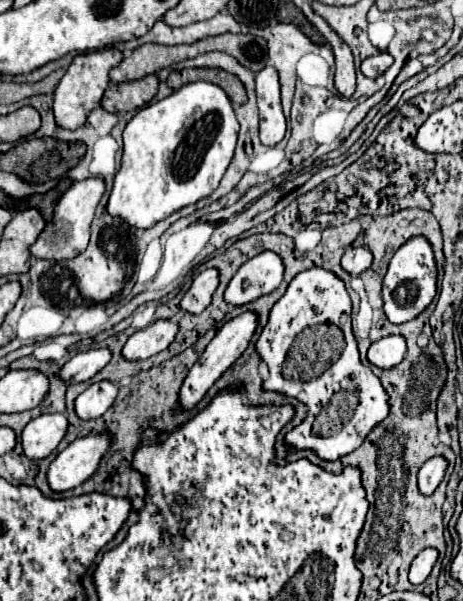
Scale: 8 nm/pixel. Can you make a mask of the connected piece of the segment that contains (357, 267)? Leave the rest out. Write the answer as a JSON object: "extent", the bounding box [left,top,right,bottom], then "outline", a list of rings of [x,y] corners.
{"extent":[342,247,372,275],"outline":[[[348,247],[342,255],[342,269],[350,275],[360,275],[372,263],[372,253],[366,247]]]}

